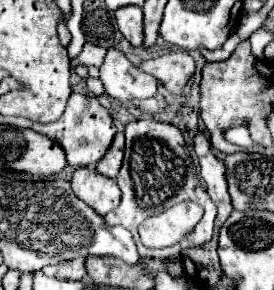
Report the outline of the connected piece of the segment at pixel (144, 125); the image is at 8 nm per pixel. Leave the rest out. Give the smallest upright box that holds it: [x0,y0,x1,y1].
[104,118,216,258]

